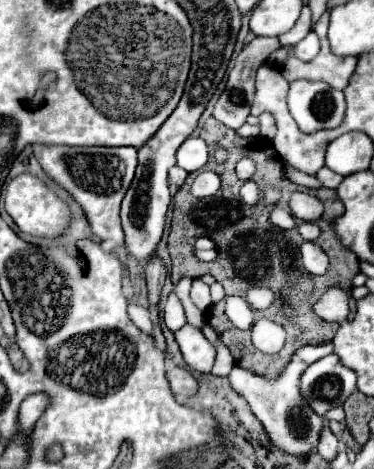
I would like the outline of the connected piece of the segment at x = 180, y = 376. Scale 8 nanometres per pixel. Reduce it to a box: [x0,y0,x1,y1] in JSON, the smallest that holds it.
[166,366,198,396]

